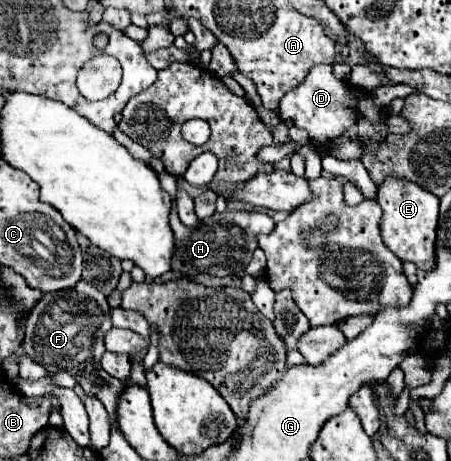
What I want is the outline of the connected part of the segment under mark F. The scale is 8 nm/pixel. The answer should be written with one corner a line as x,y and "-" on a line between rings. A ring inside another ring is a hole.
81,280
75,288
43,294
43,298
33,306
29,322
25,326
23,350
35,362
41,362
41,366
45,366
49,374
61,370
69,372
77,380
77,384
85,388
87,394
93,392
105,404
111,418
115,420
117,398
119,392
123,392
125,382
109,376
101,368
101,356
105,352
105,334
109,332
109,328
113,328
113,324
107,296
101,294
95,286
89,286

